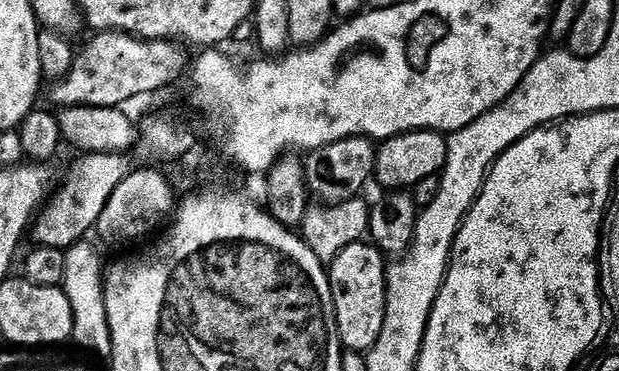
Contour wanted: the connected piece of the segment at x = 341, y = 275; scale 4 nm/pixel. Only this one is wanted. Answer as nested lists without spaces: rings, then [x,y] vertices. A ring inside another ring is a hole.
[[[370,243],[344,245],[329,262],[330,301],[334,304],[332,325],[338,328],[341,348],[351,353],[369,353],[376,343],[386,318],[387,266],[382,266],[383,254]]]

